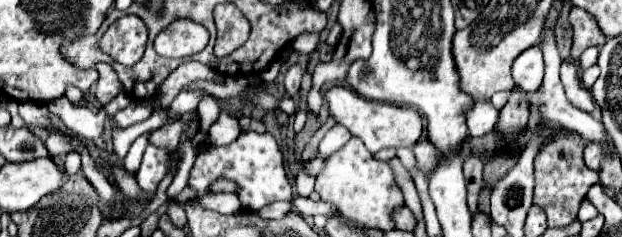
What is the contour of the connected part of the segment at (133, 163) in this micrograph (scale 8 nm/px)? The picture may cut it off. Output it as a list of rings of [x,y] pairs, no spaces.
[[[151,132],[139,136],[130,147],[123,162],[124,168],[126,168],[128,172],[134,174],[138,171],[146,146],[149,144],[148,138],[150,135]]]

